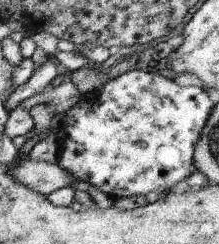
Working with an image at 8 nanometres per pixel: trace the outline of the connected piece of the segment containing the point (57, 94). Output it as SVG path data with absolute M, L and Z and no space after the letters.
M62 79L61 83L51 88L50 91L42 91L34 97L28 97L28 99L21 101L18 106L29 112L33 105L44 103L52 105L54 113L64 113L78 101L80 93L69 80Z

